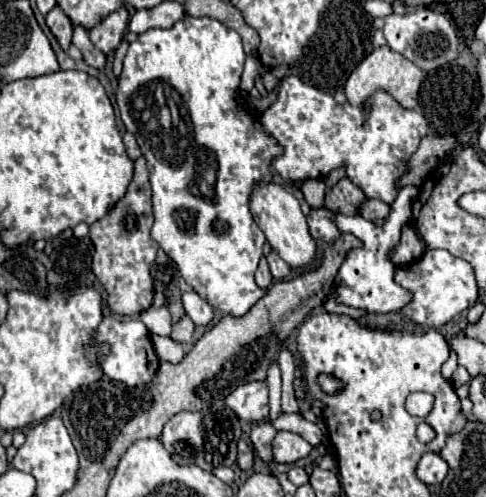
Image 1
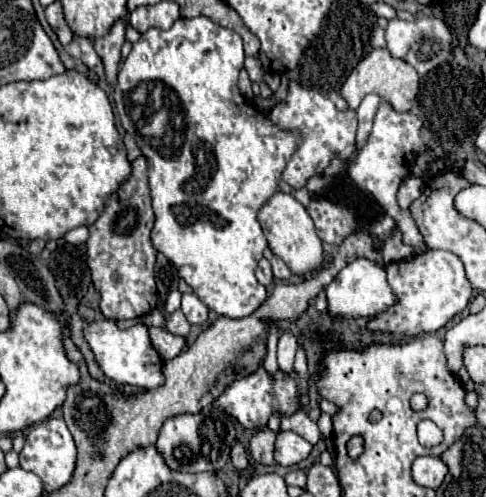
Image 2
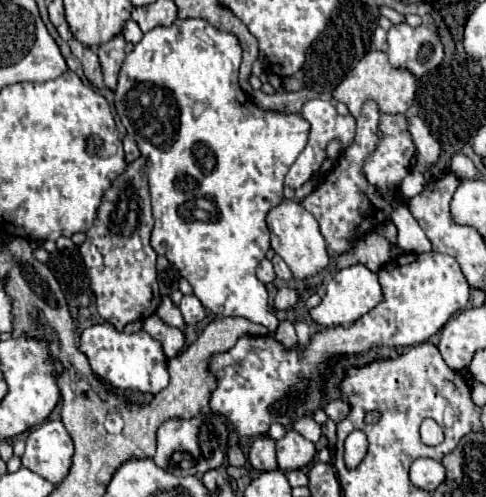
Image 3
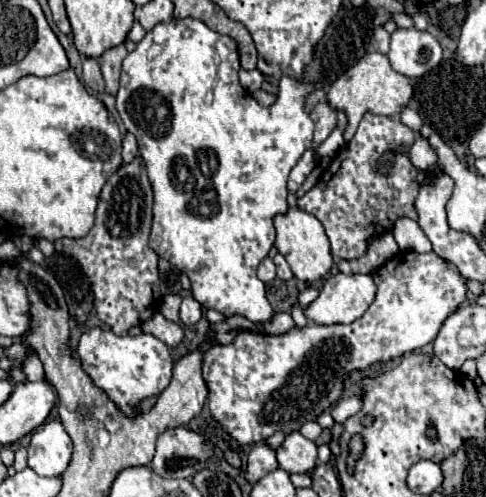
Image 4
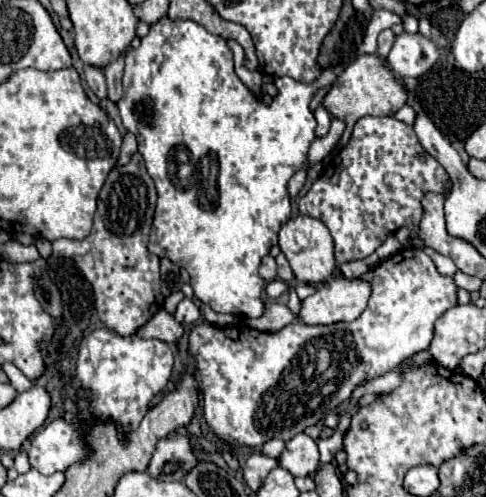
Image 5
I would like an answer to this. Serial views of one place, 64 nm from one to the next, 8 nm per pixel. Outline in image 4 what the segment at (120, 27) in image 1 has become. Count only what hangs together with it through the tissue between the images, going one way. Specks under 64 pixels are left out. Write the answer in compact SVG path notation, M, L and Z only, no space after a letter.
M124 44L112 48L112 50L106 50L100 58L100 66L102 66L102 74L104 74L104 80L106 80L106 92L116 96L118 92L118 86L120 86L120 68L122 68L122 60L126 58L126 48Z

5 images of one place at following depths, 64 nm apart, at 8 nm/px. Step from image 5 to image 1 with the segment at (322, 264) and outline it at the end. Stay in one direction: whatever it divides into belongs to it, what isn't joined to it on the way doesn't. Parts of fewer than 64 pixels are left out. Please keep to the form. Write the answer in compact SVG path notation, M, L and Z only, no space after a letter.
M278 184L258 186L252 194L250 206L252 206L254 220L264 232L268 244L290 268L302 268L316 260L316 240L310 236L310 228L308 228L306 216L302 214L300 202L290 192L286 192Z

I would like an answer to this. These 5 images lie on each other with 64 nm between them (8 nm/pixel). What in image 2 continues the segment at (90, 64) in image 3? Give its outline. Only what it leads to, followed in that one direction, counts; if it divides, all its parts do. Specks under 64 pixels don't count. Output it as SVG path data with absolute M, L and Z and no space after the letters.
M78 38L78 42L80 42L80 48L82 48L82 62L84 62L92 72L96 72L96 76L98 76L100 80L104 80L104 66L102 66L102 60L100 60L100 56L96 54L96 50L94 50L94 46L92 46L92 40L88 40L88 38Z

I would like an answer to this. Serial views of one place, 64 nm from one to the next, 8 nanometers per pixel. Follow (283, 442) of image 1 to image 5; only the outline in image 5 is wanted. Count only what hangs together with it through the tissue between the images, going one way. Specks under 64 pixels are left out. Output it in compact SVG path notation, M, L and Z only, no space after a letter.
M306 434L294 436L290 442L286 442L286 450L280 456L280 466L292 476L314 476L316 468L320 466L316 442Z

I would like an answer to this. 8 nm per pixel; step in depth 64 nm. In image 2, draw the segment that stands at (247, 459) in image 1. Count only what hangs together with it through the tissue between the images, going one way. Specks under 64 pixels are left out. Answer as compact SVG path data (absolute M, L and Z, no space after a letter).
M234 444L232 452L230 452L230 462L234 464L236 470L246 470L248 468L248 456L242 444Z

